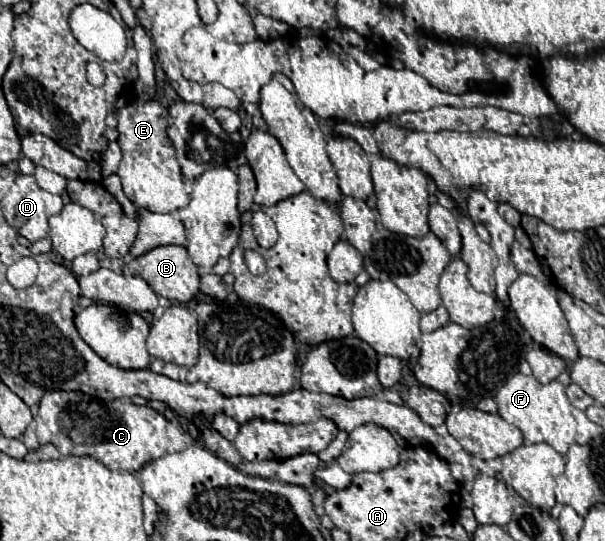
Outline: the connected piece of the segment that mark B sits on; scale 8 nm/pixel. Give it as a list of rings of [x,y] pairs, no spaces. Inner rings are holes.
[[[157,246],[133,260],[127,262],[127,272],[143,278],[159,296],[167,300],[175,300],[179,304],[187,304],[199,292],[199,268],[187,254],[183,246]]]

